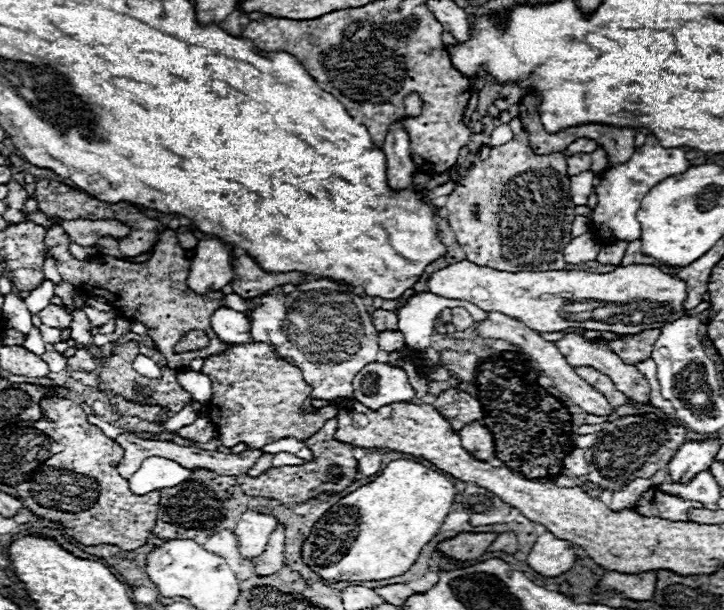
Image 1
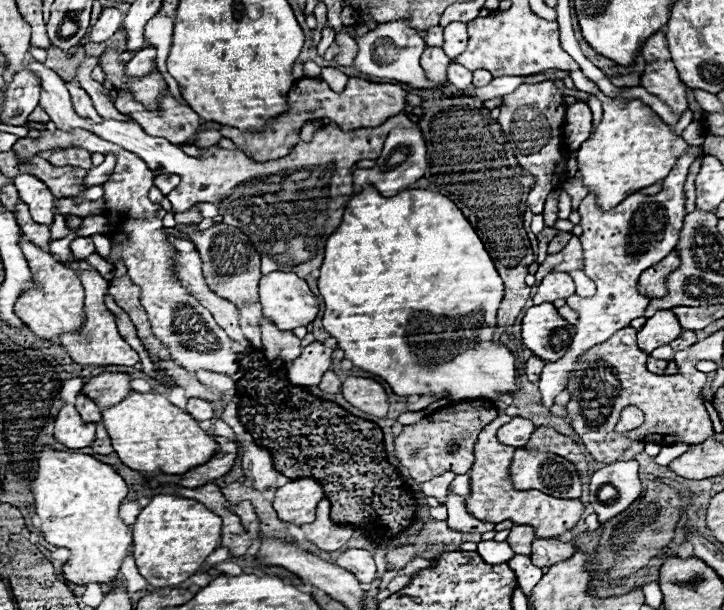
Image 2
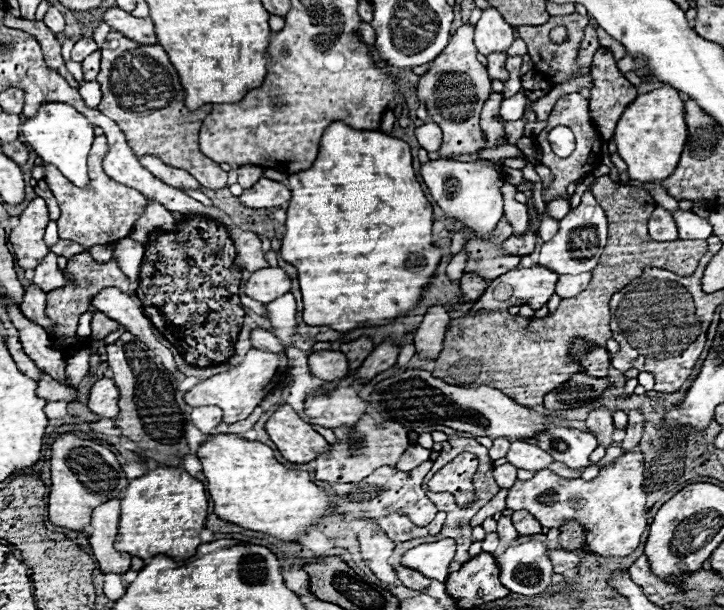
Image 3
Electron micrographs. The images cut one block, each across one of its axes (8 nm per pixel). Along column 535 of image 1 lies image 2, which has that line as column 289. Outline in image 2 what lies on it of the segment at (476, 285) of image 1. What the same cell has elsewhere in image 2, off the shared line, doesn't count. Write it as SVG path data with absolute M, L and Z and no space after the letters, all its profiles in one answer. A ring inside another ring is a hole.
M270 272L270 274L262 276L262 280L260 280L260 304L264 306L264 316L274 320L274 324L278 324L278 328L282 328L282 330L294 330L298 326L306 326L318 314L318 298L310 292L306 280L298 278L294 272Z

